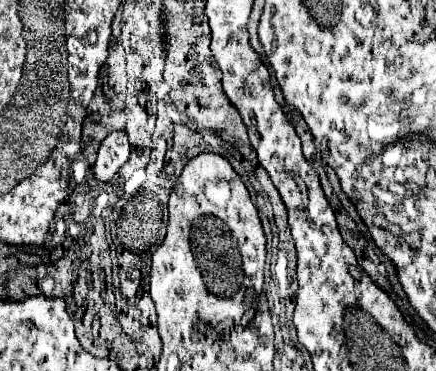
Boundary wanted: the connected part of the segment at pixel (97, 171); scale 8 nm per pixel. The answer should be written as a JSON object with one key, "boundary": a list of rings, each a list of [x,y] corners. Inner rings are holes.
{"boundary":[[[112,131],[98,149],[98,159],[94,165],[94,175],[100,183],[108,183],[116,171],[128,161],[130,143],[124,131]]]}

